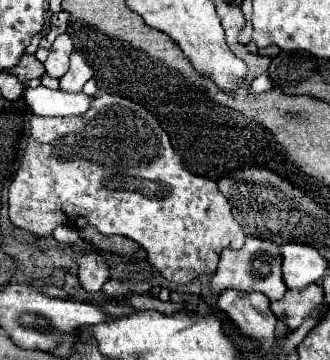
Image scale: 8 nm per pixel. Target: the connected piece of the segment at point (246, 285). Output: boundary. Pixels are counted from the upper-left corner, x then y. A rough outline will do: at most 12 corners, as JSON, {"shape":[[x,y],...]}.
{"shape":[[247,237],[211,279],[223,289],[285,297],[281,245]]}

